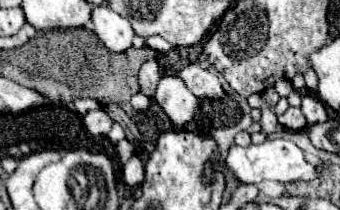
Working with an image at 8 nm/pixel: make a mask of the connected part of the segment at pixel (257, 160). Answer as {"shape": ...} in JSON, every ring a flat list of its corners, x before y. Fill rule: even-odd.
{"shape":[[267,138,263,144,251,144,249,148,231,146,225,166,229,170,233,170,235,178,241,184,259,184,263,180,277,180,277,182,289,184,289,182,297,182,297,180,305,180,305,182,317,180,321,176,317,166,313,166,305,160,303,150,295,142,285,140,285,138]]}

